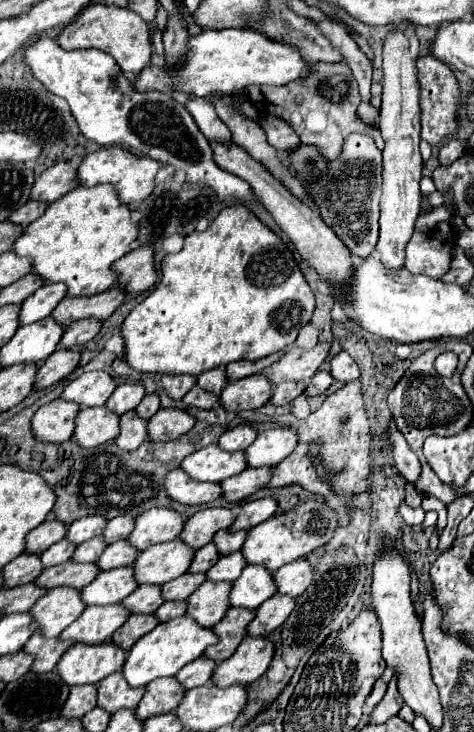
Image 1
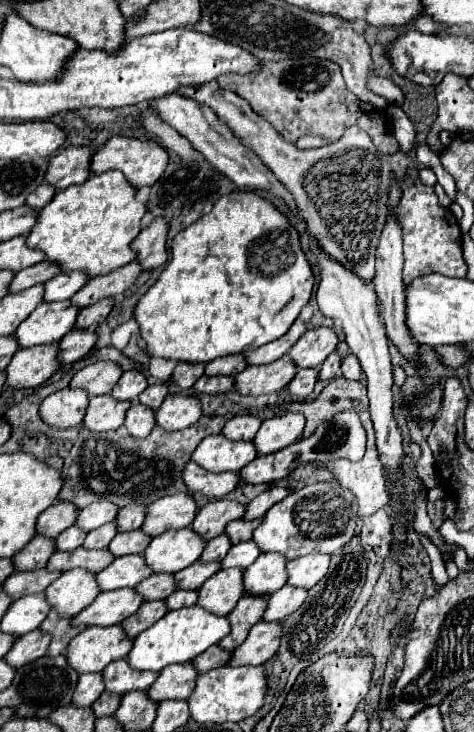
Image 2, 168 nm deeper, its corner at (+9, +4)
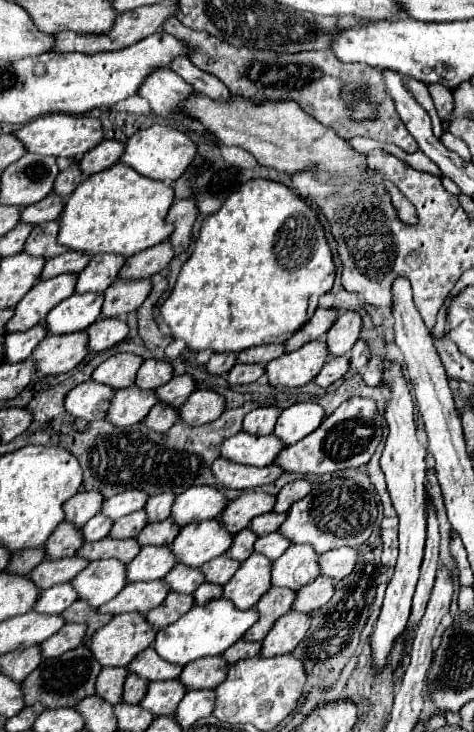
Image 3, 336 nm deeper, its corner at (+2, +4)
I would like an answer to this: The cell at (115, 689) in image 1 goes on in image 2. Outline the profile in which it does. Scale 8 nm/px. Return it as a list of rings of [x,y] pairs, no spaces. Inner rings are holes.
[[[117,659],[103,669],[105,689],[121,693],[121,695],[135,691],[135,689],[149,689],[157,677],[159,673],[133,669],[127,659]]]

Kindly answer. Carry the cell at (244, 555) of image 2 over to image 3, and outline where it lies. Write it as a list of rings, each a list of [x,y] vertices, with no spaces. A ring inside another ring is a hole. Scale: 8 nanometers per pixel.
[[[270,533],[264,537],[258,537],[258,541],[254,543],[254,553],[262,553],[264,557],[268,557],[270,561],[278,559],[286,549],[290,547],[290,543],[278,535],[278,533]]]

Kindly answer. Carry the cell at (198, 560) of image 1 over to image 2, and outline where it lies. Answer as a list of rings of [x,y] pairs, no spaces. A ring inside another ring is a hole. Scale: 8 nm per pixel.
[[[221,535],[221,537],[215,537],[211,541],[207,541],[205,545],[205,551],[201,555],[201,561],[207,563],[207,561],[223,561],[223,557],[227,555],[227,551],[231,549],[231,539],[227,535]]]

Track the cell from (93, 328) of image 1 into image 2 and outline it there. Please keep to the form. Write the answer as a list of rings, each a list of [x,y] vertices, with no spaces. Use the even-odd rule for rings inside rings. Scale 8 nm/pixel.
[[[105,297],[105,299],[101,299],[89,307],[83,307],[79,311],[79,317],[77,317],[77,327],[79,329],[97,327],[111,313],[113,307],[115,307],[115,297]]]

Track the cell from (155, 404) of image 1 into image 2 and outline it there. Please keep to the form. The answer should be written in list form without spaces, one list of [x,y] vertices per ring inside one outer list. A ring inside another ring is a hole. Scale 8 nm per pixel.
[[[167,383],[151,385],[151,387],[147,387],[147,389],[139,395],[139,401],[141,401],[145,407],[157,411],[157,409],[161,407],[161,403],[165,401],[167,393],[169,393],[169,385],[167,385]]]

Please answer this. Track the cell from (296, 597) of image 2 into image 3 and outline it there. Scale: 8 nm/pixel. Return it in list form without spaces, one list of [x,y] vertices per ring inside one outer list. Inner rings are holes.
[[[320,575],[310,585],[304,585],[302,589],[296,591],[296,599],[294,599],[292,609],[300,611],[300,613],[310,613],[310,611],[326,605],[332,595],[334,595],[332,579]]]

